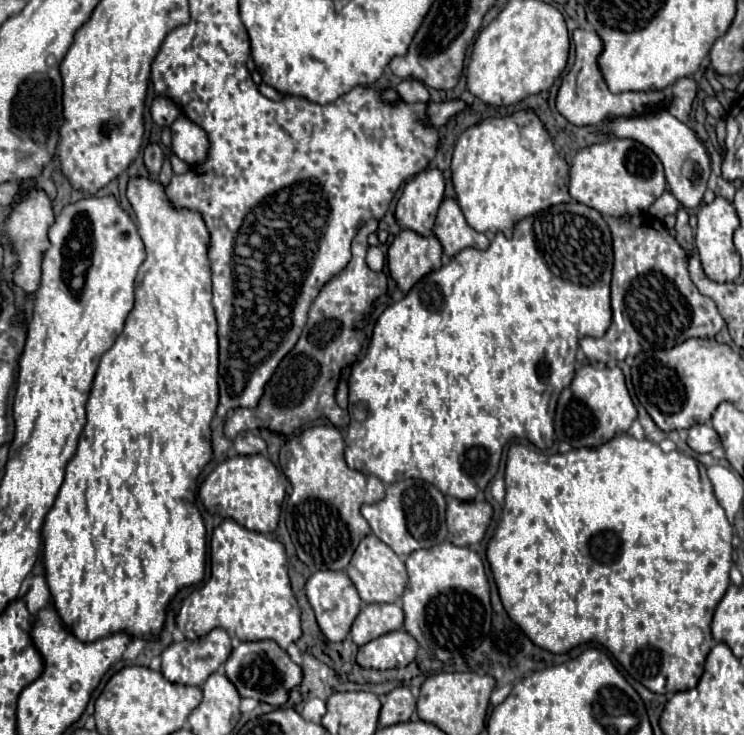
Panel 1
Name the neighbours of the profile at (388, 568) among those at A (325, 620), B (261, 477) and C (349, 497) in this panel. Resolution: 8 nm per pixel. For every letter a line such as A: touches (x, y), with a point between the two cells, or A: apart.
A: touches (354, 586)
B: apart
C: touches (356, 548)

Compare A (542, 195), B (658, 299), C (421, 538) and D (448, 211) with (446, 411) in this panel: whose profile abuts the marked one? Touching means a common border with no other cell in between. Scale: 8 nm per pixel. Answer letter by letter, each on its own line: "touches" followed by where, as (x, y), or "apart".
A: touches (526, 217)
B: touches (610, 288)
C: touches (422, 480)
D: touches (471, 247)

